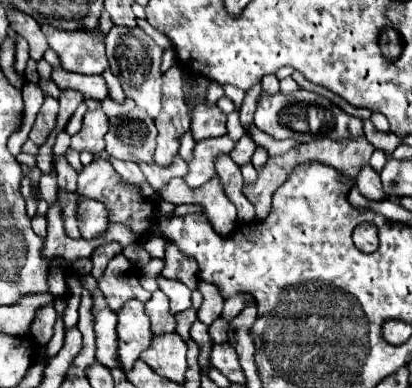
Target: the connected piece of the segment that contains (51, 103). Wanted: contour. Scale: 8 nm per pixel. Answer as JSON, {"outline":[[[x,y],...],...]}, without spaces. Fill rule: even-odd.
{"outline":[[[45,97],[45,103],[43,103],[43,107],[35,119],[35,125],[31,129],[31,135],[29,135],[29,139],[37,147],[41,147],[47,141],[49,133],[53,131],[55,121],[57,121],[57,113],[59,113],[59,101],[53,97]]]}

